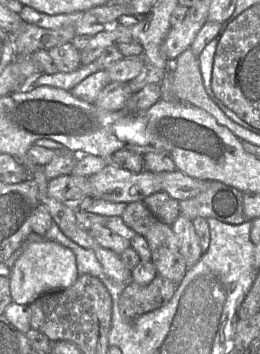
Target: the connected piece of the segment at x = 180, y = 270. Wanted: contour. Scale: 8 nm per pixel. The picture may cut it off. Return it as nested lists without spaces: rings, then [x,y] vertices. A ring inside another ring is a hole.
[[[139,201],[127,203],[120,218],[146,240],[157,275],[179,285],[187,268],[171,226],[159,221]]]

